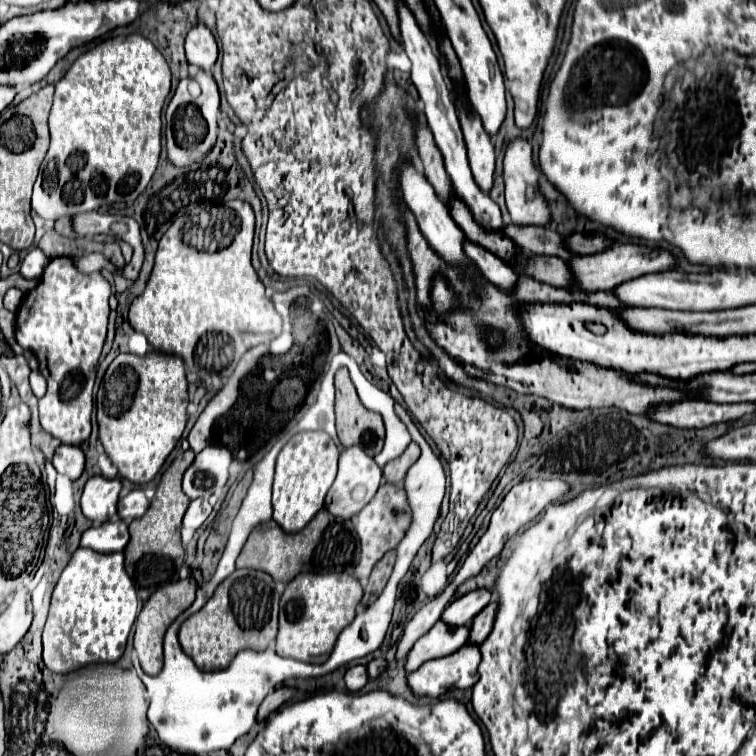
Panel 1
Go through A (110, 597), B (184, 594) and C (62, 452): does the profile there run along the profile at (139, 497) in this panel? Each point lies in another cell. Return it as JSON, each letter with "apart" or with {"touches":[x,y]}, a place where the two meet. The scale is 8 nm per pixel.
{"A":"apart","B":"apart","C":"apart"}

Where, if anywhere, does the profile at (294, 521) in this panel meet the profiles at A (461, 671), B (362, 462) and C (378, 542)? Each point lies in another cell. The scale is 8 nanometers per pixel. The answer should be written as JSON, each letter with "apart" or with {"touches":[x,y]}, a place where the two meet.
{"A":"apart","B":{"touches":[332,483]},"C":"apart"}

